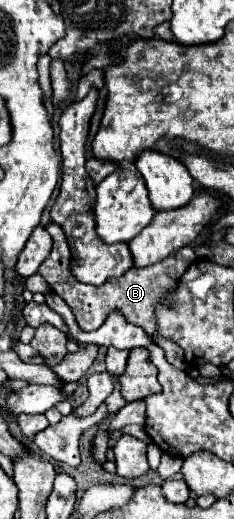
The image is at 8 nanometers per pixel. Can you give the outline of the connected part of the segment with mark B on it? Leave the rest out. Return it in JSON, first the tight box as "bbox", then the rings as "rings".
{"bbox":[39,222,197,334],"rings":[[[53,222],[47,224],[45,228],[53,236],[53,248],[51,248],[49,256],[45,258],[45,262],[39,266],[39,274],[47,280],[51,290],[57,292],[69,304],[69,308],[73,310],[75,320],[77,320],[77,324],[79,324],[79,328],[83,332],[97,330],[103,324],[103,320],[107,318],[107,314],[111,310],[119,308],[123,312],[123,316],[131,324],[137,324],[147,334],[153,334],[155,332],[153,306],[157,304],[159,298],[163,298],[169,292],[169,288],[175,286],[175,280],[179,280],[179,274],[183,274],[189,268],[189,264],[197,260],[193,248],[181,248],[175,254],[171,254],[165,260],[161,260],[159,264],[153,264],[153,266],[147,266],[147,268],[129,268],[123,276],[111,278],[103,286],[89,286],[89,284],[77,282],[75,276],[71,276],[71,272],[69,272],[69,268],[71,268],[71,254],[69,254],[67,238],[61,232],[61,228],[57,224],[53,224]]]}

